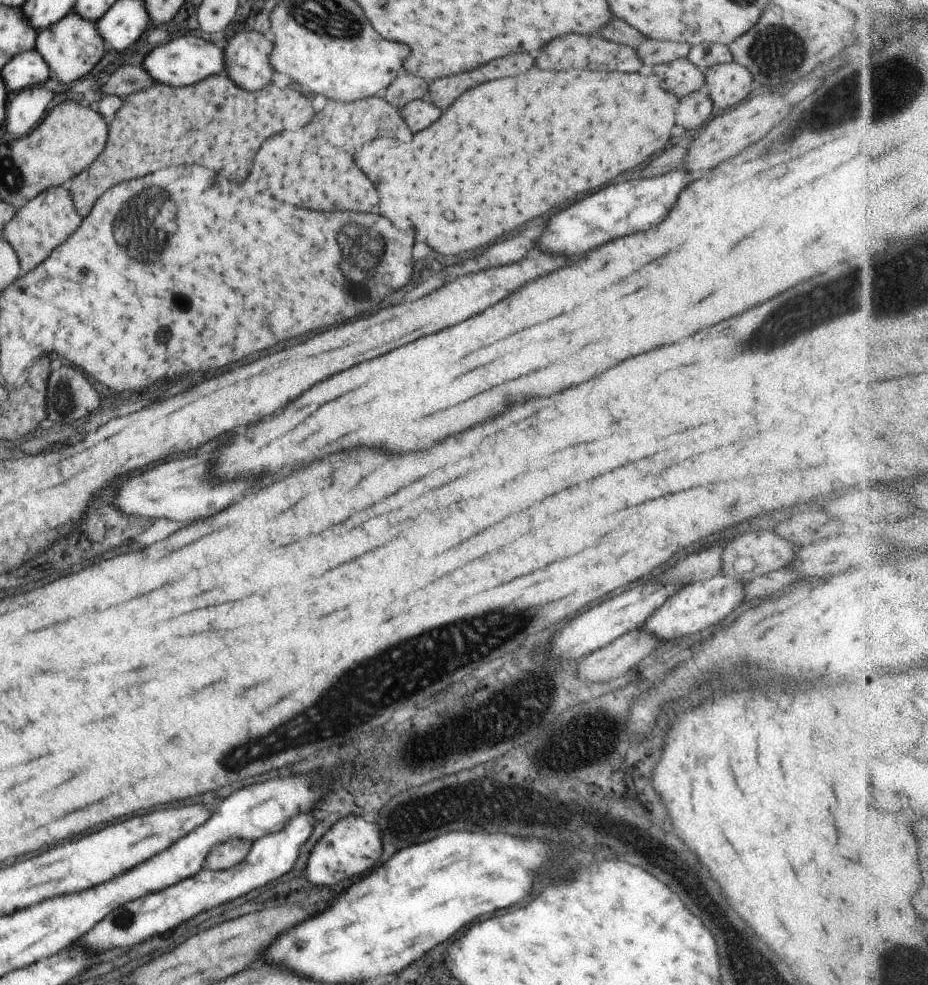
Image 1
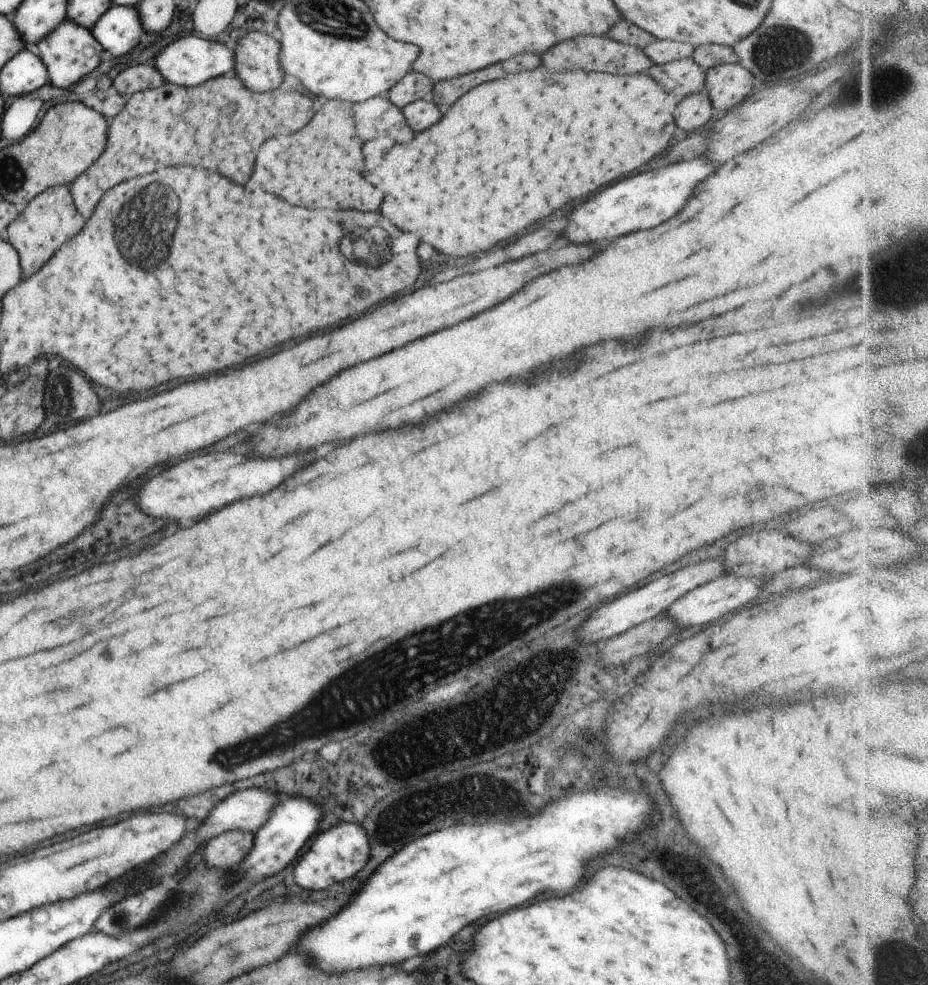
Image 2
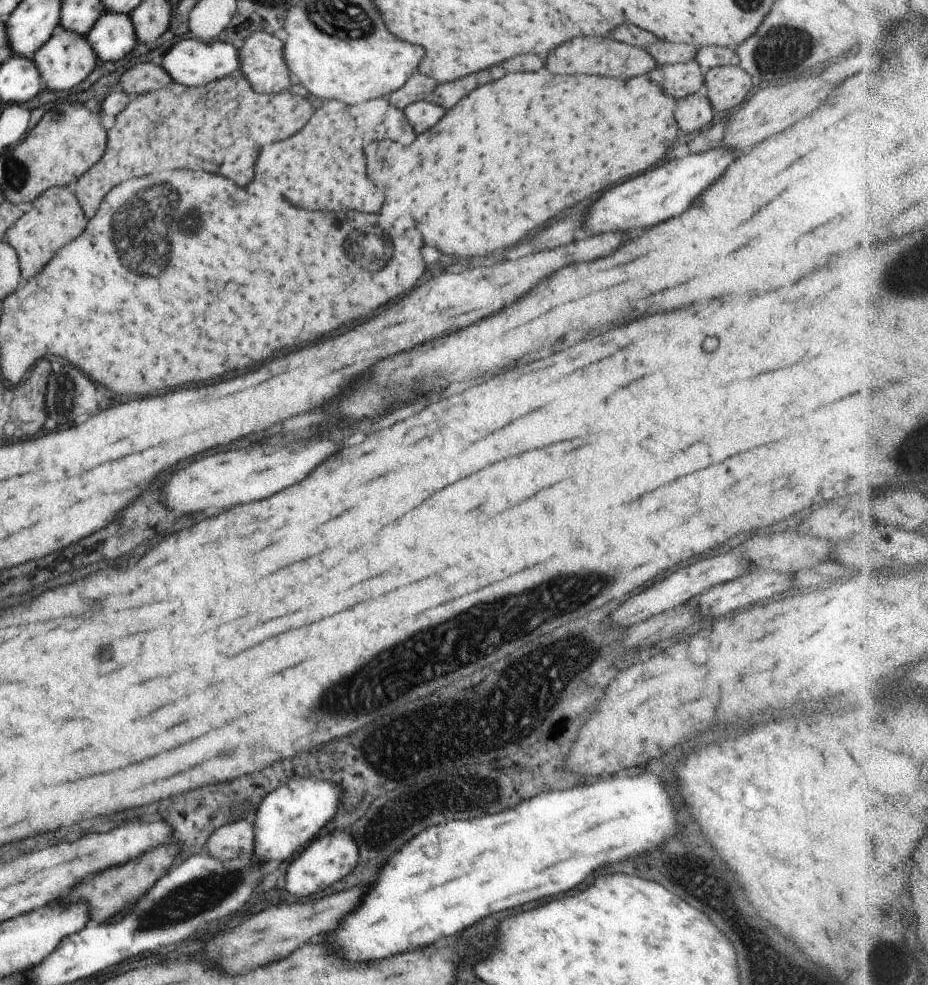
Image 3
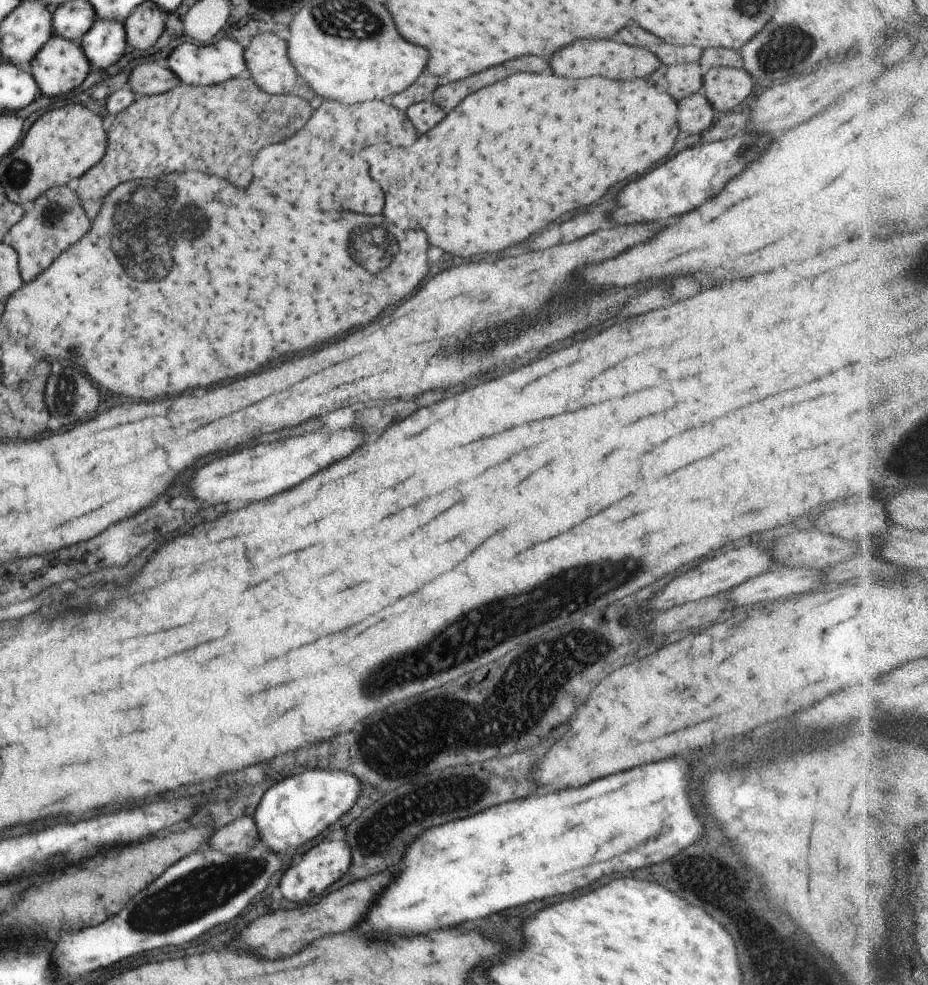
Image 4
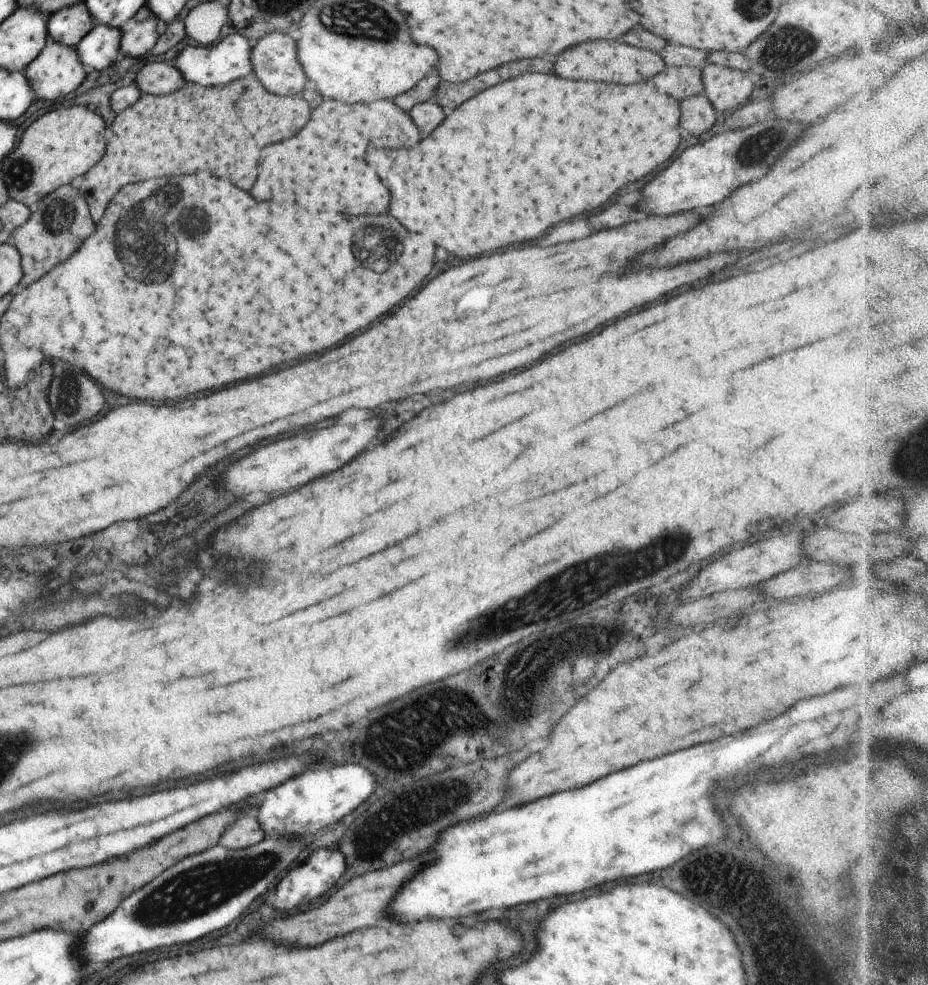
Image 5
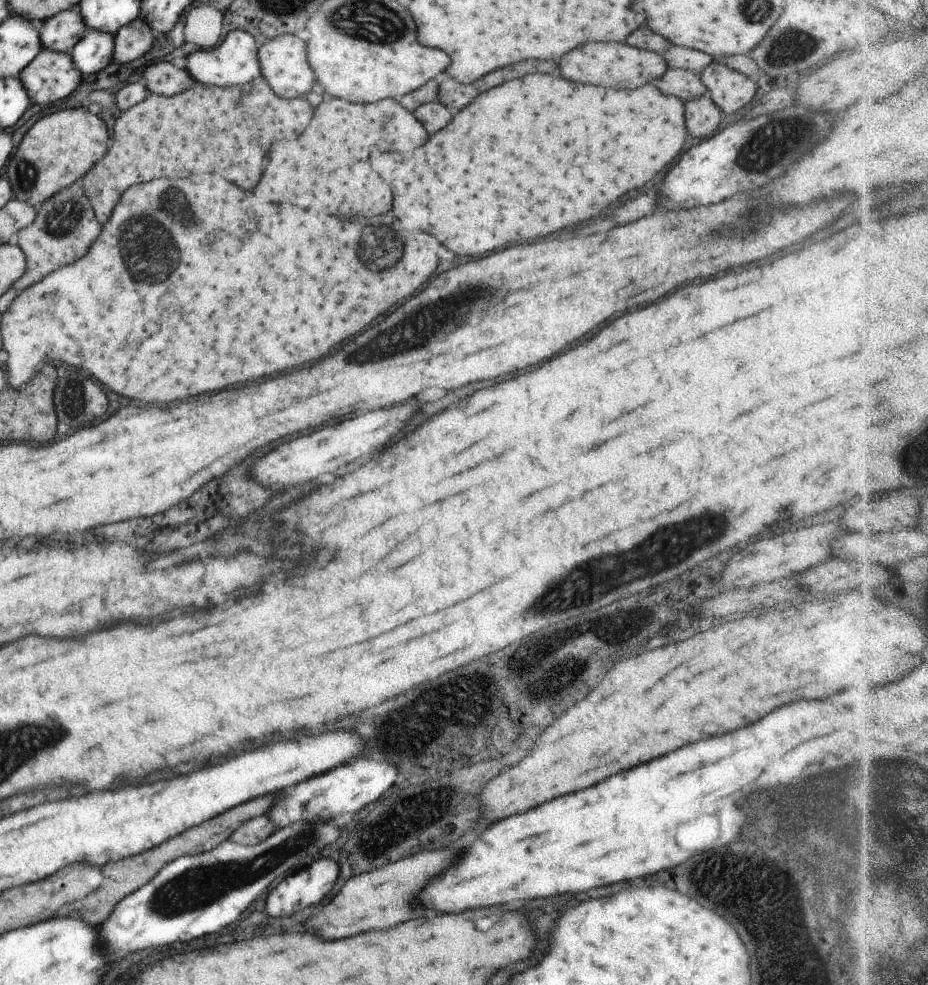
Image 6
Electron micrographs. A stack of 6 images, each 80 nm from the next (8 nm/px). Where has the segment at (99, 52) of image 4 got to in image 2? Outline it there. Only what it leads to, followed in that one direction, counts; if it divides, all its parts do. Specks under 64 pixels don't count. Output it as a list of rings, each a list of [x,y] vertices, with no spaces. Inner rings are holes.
[[[111,5],[91,29],[106,54],[128,54],[145,32],[137,7]]]

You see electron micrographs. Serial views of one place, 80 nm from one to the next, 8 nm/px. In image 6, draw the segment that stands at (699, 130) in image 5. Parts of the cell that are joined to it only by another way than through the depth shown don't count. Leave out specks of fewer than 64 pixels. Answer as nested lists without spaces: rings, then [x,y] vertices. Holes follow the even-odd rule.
[[[708,94],[688,100],[684,104],[686,108],[686,126],[692,136],[708,138],[716,133],[716,128],[724,117],[715,102]]]

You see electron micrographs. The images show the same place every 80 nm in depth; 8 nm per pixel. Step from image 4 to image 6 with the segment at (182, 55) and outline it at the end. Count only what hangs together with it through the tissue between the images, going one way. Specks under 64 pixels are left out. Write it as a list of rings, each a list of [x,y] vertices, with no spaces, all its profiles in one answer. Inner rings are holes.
[[[232,30],[228,32],[224,42],[210,50],[198,50],[188,54],[186,68],[188,73],[200,84],[210,86],[236,86],[258,81],[262,77],[262,68],[258,57],[259,44],[250,32]]]

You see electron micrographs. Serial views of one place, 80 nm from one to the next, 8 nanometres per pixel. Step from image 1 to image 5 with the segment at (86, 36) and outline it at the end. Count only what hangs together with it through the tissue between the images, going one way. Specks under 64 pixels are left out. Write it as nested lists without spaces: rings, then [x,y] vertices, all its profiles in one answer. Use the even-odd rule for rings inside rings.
[[[48,36],[45,47],[24,70],[36,98],[58,100],[74,92],[87,76],[75,47]]]

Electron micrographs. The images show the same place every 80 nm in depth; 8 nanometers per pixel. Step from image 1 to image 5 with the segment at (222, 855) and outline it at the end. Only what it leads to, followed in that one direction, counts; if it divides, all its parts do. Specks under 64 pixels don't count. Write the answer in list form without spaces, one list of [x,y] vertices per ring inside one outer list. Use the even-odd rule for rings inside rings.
[[[240,816],[222,833],[219,844],[235,851],[254,846],[265,838],[257,818]]]

